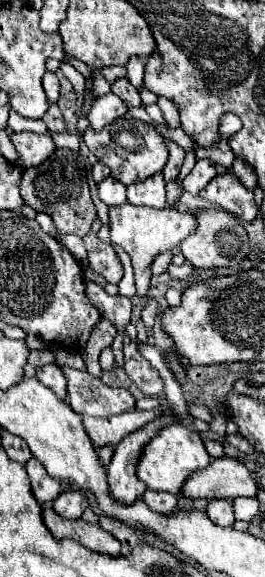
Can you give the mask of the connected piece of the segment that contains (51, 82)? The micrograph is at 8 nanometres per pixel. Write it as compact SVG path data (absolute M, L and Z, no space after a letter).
M45 72L43 88L45 88L45 94L49 98L49 104L55 104L59 100L59 80L53 72Z

